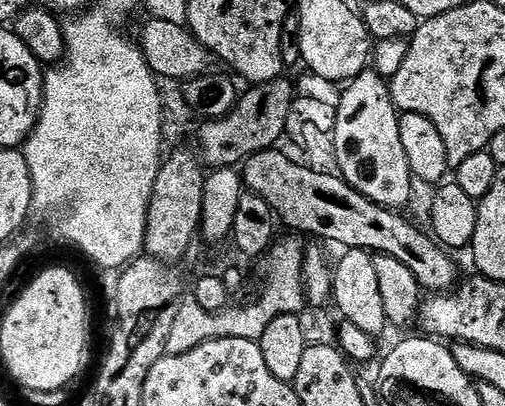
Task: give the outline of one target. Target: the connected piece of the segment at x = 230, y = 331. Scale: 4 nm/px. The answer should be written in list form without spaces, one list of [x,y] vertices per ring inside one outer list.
[[[286,241],[275,244],[269,250],[270,257],[270,282],[262,289],[262,298],[254,301],[251,305],[246,305],[243,309],[233,309],[227,307],[218,310],[217,313],[209,313],[200,303],[193,299],[179,304],[176,308],[176,319],[172,319],[172,331],[168,331],[166,340],[165,356],[184,355],[192,349],[198,347],[200,343],[211,341],[217,337],[231,337],[232,339],[248,339],[256,341],[261,339],[268,323],[277,314],[299,312],[298,308],[304,305],[302,286],[302,258],[304,245],[298,241]]]

